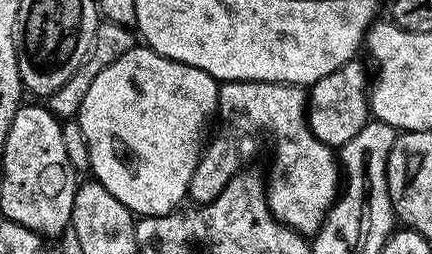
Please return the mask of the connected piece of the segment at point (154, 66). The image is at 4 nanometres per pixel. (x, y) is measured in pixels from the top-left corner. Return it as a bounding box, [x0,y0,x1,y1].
[78,44,218,218]

